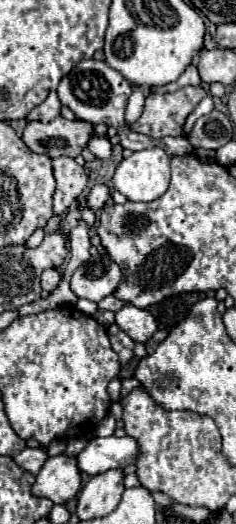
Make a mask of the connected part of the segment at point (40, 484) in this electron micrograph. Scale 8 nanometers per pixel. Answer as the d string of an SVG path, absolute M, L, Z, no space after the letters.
M54 456L48 458L42 470L36 474L32 496L48 498L54 504L66 504L80 490L80 472L74 458Z

